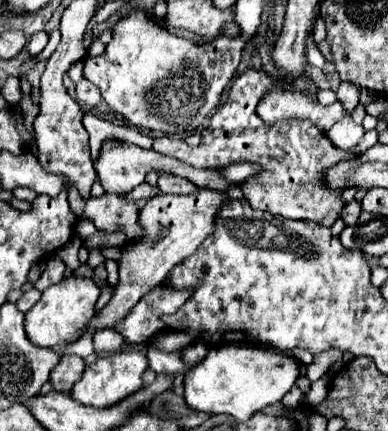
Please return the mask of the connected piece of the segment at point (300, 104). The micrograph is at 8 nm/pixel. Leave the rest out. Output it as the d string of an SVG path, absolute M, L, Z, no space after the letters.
M282 85L274 87L272 91L268 91L264 95L256 113L266 123L278 123L278 121L290 119L290 117L310 119L322 131L328 131L334 123L338 123L340 119L344 119L348 115L339 101L330 107L322 107L310 95L294 93Z

